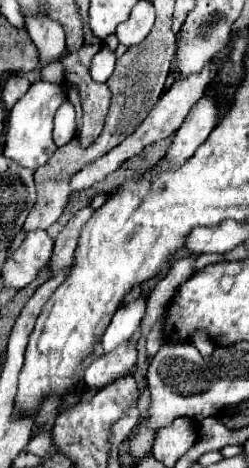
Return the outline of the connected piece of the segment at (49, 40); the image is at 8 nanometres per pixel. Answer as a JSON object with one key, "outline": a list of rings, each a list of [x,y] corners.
{"outline":[[[24,16],[24,22],[30,38],[40,52],[40,60],[54,62],[62,56],[62,52],[66,52],[64,30],[56,20],[46,16]]]}

